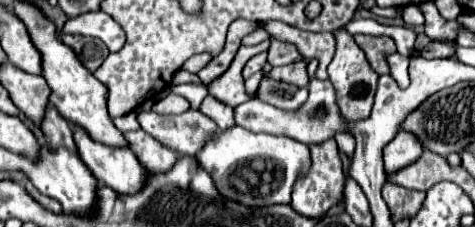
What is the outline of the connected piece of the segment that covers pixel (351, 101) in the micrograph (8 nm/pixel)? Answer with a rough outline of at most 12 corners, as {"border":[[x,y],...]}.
{"border":[[345,28],[329,64],[347,120],[371,112],[379,76]]}

